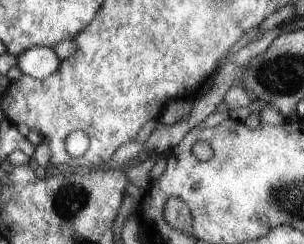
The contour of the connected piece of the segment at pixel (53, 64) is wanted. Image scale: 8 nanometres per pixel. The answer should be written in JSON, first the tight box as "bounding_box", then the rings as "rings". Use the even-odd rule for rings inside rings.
{"bounding_box":[16,46,61,78],"rings":[[[34,46],[16,57],[16,67],[30,78],[47,78],[59,70],[61,59],[48,46]]]}

